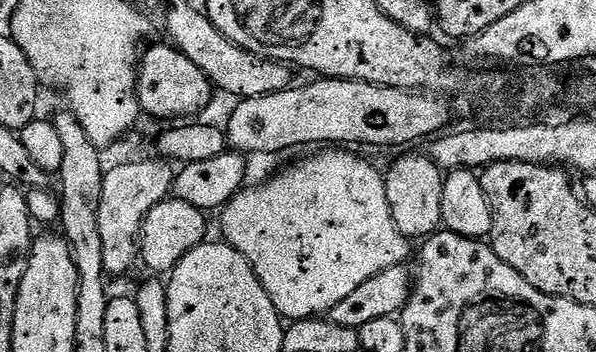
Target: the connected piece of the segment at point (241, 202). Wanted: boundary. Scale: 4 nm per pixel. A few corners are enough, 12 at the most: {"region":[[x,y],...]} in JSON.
{"region":[[326,150],[220,211],[286,320],[403,265],[383,171]]}

